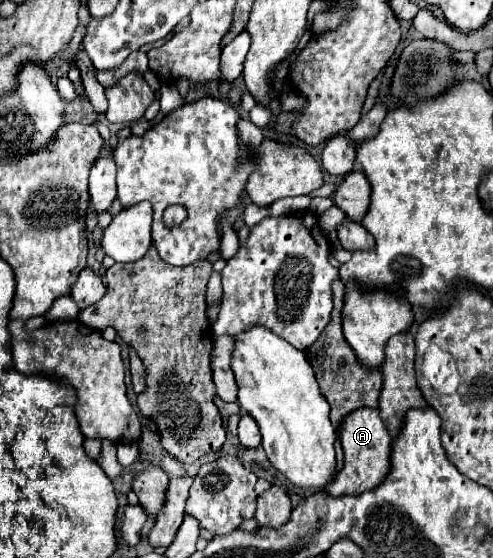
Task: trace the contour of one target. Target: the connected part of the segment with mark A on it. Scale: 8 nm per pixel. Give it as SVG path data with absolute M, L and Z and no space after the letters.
M362 407L362 409L354 409L354 413L348 413L338 427L338 437L344 449L344 467L336 473L334 483L326 485L324 491L332 497L342 497L342 495L360 495L380 485L390 469L392 437L388 435L388 429L384 427L378 415L378 409Z

